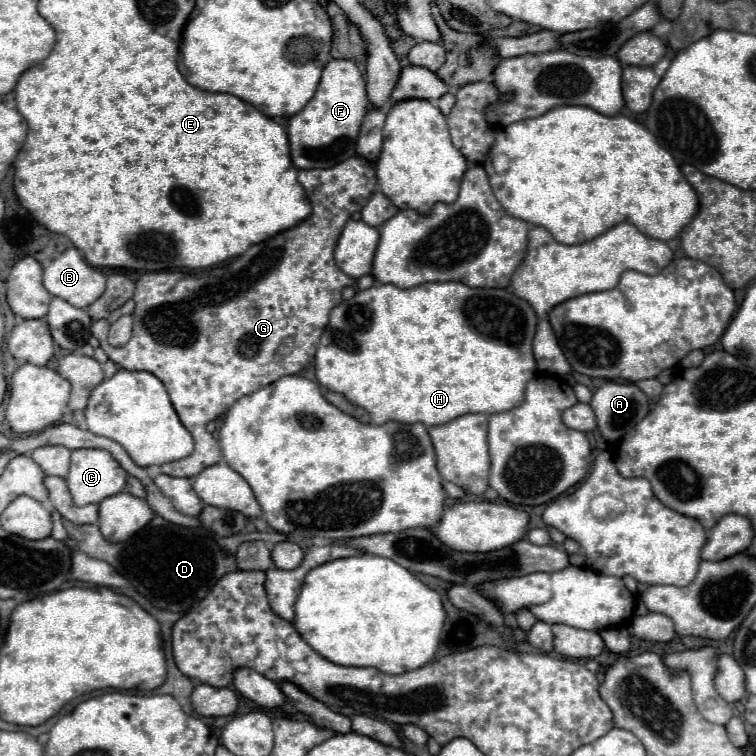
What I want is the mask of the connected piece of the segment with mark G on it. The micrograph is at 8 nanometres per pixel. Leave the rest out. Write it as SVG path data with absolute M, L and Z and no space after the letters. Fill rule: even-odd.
M352 156L326 170L300 170L298 182L312 204L312 214L306 220L266 242L250 246L248 252L226 266L200 272L144 272L136 280L132 338L120 348L100 344L108 358L120 368L146 370L160 378L182 424L198 440L208 434L204 426L224 414L242 396L282 376L298 374L314 358L330 310L342 302L342 288L354 286L354 278L336 266L334 246L348 218L358 212L376 190L374 162L364 156Z

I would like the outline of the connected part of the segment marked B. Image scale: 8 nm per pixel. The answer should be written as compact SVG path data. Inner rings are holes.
M68 248L44 268L44 288L52 296L86 310L104 294L106 276L92 268L76 248Z

